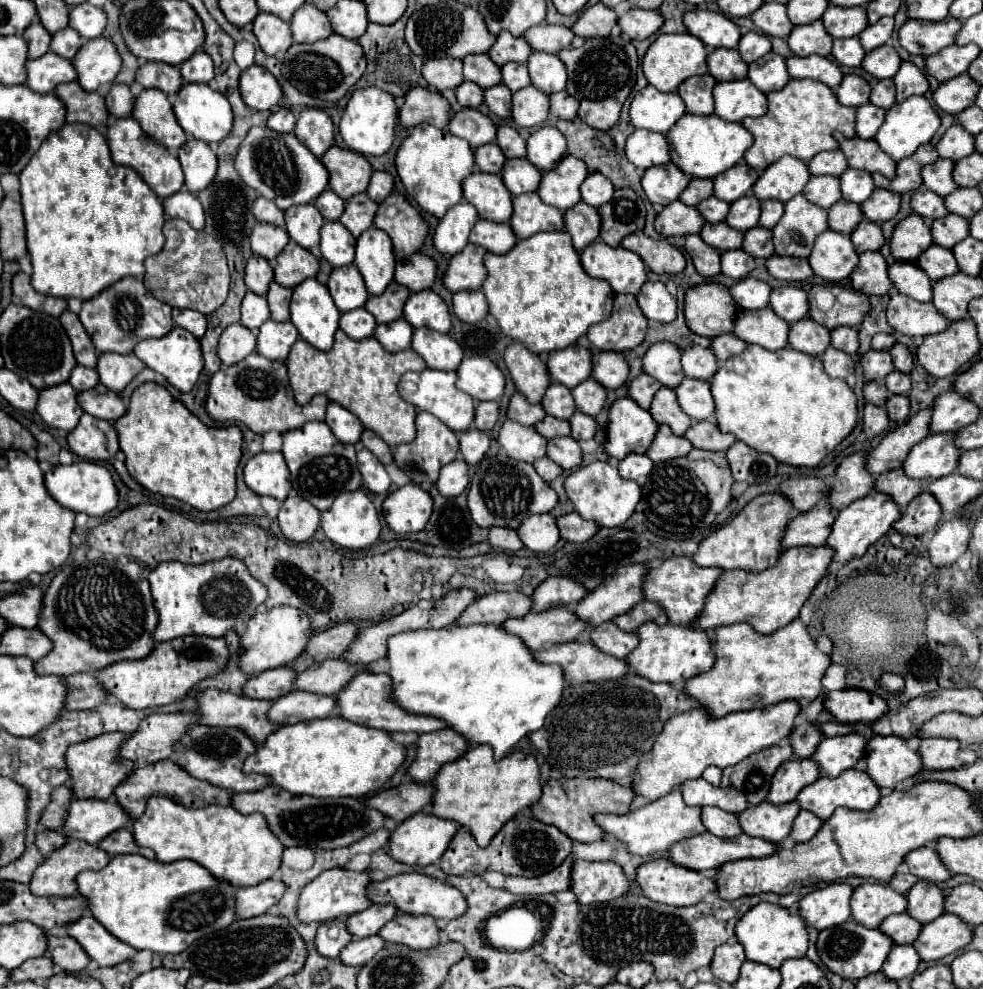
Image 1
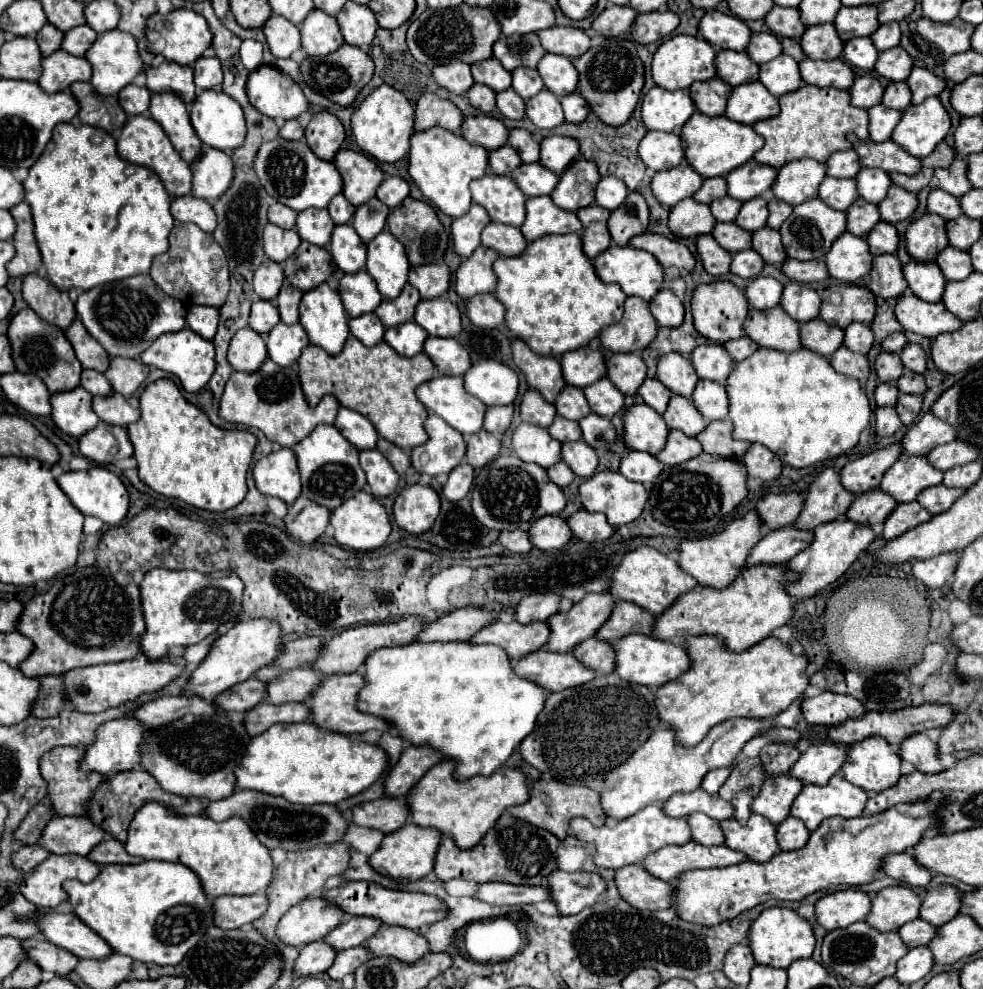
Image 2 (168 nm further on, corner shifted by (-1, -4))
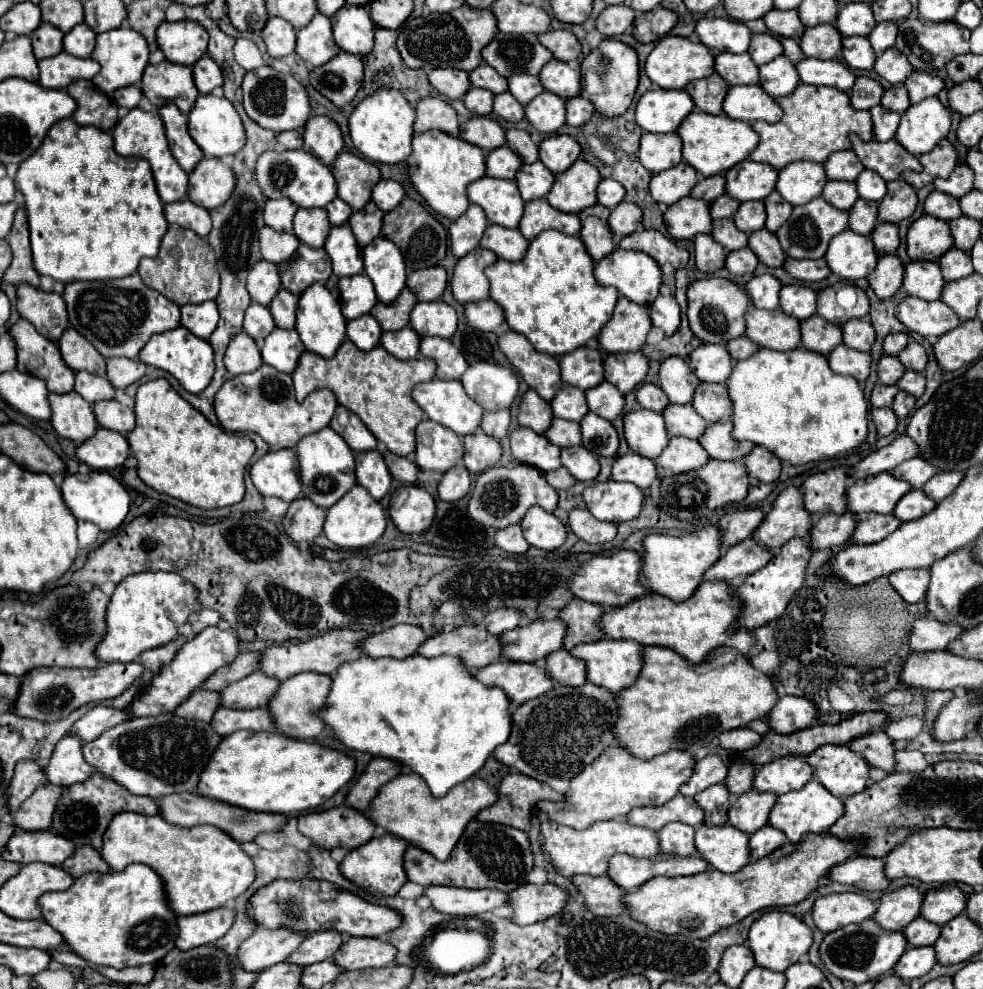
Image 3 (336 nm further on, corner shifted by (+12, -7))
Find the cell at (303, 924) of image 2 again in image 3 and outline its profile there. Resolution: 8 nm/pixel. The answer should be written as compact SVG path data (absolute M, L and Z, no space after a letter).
M255 929L255 933L245 939L237 951L239 967L245 971L263 971L271 965L285 961L291 951L295 951L305 935L287 929Z

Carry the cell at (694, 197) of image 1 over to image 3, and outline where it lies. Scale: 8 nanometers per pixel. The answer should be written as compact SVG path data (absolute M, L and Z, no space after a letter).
M713 175L713 177L707 177L707 179L701 179L693 191L691 191L691 197L695 199L703 199L707 203L715 201L719 195L725 193L725 177L723 175Z

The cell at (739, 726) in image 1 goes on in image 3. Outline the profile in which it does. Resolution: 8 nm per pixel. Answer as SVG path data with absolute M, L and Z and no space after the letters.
M613 745L607 747L591 765L587 765L587 769L579 773L579 777L571 779L569 791L565 793L563 801L541 801L537 805L537 811L555 823L581 831L595 821L625 817L635 807L667 803L691 777L691 773L693 757L689 753L663 753L659 757L653 757L651 761L641 761L629 755L619 745Z

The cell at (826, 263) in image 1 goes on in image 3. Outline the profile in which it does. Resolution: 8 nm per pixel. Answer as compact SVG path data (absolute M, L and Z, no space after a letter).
M849 229L831 239L825 255L829 269L847 281L867 277L875 269L877 257L871 235L857 235Z

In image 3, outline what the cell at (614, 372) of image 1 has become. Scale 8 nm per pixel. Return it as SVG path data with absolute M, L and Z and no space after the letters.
M613 353L605 359L605 379L613 383L621 393L633 391L641 385L649 371L649 359L637 353Z

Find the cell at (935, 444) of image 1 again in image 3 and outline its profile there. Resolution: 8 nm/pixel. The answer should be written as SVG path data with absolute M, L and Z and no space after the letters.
M879 473L875 477L859 479L847 487L847 509L853 515L887 515L907 491L911 491L911 487L905 481L895 479L891 473Z

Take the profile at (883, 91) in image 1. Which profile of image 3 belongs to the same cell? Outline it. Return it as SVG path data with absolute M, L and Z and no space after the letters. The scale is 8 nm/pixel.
M903 83L899 85L893 85L885 91L883 99L881 99L881 105L891 109L891 111L897 111L897 113L905 113L909 109L909 97L907 97L907 89Z

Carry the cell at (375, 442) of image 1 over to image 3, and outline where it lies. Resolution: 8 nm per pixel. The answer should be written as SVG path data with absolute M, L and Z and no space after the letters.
M385 451L383 457L385 457L385 463L387 463L387 467L395 479L399 479L403 483L415 483L417 481L419 467L415 467L413 459L399 457L399 455L393 455L389 451Z

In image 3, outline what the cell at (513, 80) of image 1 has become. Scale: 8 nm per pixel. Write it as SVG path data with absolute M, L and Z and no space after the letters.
M517 73L517 75L511 75L511 77L509 77L509 91L513 93L515 99L521 101L521 105L527 105L527 103L531 103L539 93L543 93L545 89L543 89L539 77Z

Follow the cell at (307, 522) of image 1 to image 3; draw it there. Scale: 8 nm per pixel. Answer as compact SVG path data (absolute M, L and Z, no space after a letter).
M301 497L295 499L285 515L283 527L285 533L295 541L295 543L313 543L313 539L323 531L325 523L325 513L327 509L315 505L311 499Z

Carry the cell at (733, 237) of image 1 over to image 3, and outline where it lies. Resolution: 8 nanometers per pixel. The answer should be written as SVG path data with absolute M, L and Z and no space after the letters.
M715 219L713 221L713 231L711 231L713 239L717 243L723 245L723 249L729 253L729 251L735 251L735 249L743 249L747 247L747 239L749 235L739 231L733 223L733 219Z

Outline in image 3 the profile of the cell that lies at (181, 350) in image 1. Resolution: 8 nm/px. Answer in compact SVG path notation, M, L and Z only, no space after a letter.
M177 327L177 329L171 329L167 333L153 335L147 341L147 345L141 349L139 359L145 361L147 365L153 365L153 367L159 367L159 369L169 371L173 377L179 379L179 383L189 393L201 393L211 383L211 377L215 373L215 359L213 359L211 343L205 341L205 339L195 337L185 327Z

